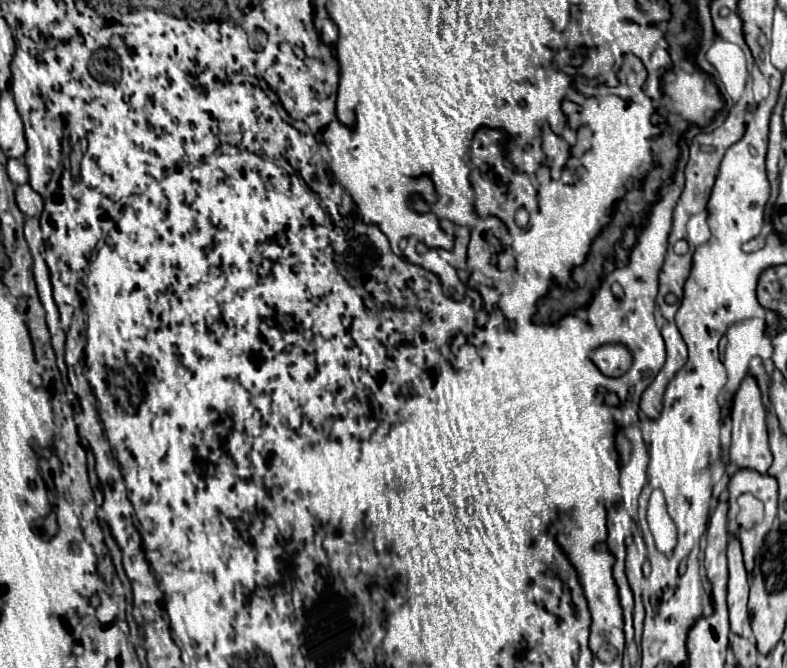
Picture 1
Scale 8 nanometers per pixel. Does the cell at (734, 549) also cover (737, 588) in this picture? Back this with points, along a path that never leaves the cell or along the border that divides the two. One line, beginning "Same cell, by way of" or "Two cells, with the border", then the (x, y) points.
Same cell, by way of (737, 569)

